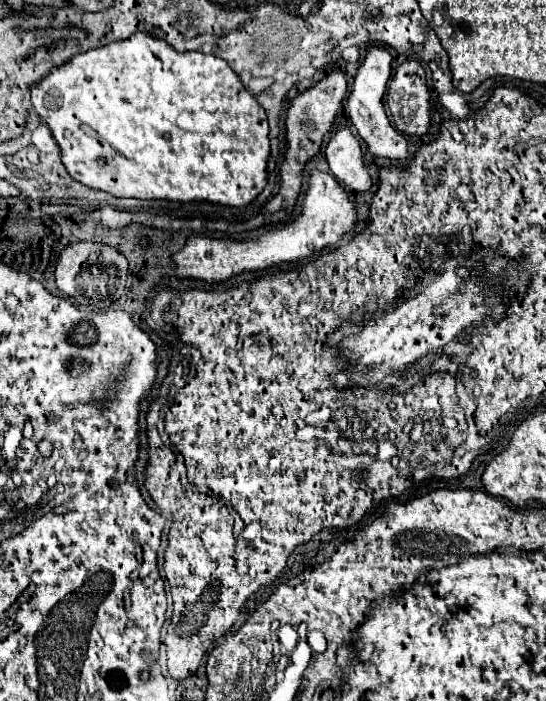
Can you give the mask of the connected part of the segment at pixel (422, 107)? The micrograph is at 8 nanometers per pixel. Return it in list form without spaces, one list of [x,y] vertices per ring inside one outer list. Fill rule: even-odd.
[[[404,61],[390,85],[386,99],[394,117],[394,127],[406,135],[424,135],[430,127],[430,95],[426,87],[426,73],[420,61]]]

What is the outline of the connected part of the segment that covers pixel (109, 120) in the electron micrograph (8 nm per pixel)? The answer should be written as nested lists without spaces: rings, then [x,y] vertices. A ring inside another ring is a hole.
[[[144,31],[134,33],[128,39],[108,43],[98,49],[90,49],[84,53],[74,55],[74,59],[54,67],[50,75],[44,75],[32,89],[32,105],[38,111],[38,115],[46,121],[46,125],[52,131],[52,137],[56,139],[62,155],[62,163],[66,171],[80,183],[106,191],[116,197],[138,197],[138,199],[172,199],[172,201],[210,201],[220,205],[232,205],[232,207],[244,207],[252,203],[258,193],[266,187],[266,163],[270,155],[270,141],[268,141],[268,121],[266,113],[262,111],[260,103],[254,95],[248,93],[248,89],[240,83],[238,75],[228,67],[228,63],[216,55],[204,55],[198,51],[186,51],[178,53],[174,47],[170,47],[162,39],[154,39],[146,35]]]

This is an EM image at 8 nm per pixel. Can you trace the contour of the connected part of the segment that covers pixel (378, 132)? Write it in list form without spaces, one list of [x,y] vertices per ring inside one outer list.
[[[368,45],[364,61],[356,69],[352,93],[348,95],[348,117],[354,123],[354,127],[358,129],[360,137],[368,143],[368,151],[372,155],[382,157],[382,159],[402,161],[402,159],[408,157],[408,143],[390,125],[390,121],[388,121],[388,117],[384,113],[384,105],[382,105],[382,97],[384,97],[384,91],[386,91],[390,75],[392,75],[392,55],[380,45]]]

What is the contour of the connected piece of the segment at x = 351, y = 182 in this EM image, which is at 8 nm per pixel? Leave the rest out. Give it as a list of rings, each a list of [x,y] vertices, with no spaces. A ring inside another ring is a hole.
[[[338,127],[332,133],[326,145],[326,161],[330,171],[334,175],[340,175],[340,181],[344,181],[352,191],[370,189],[370,175],[362,163],[360,141],[348,127]]]

